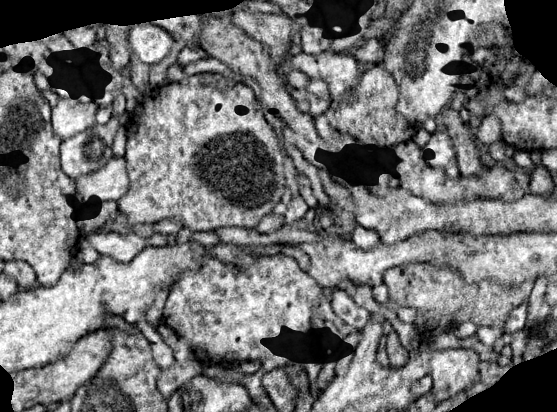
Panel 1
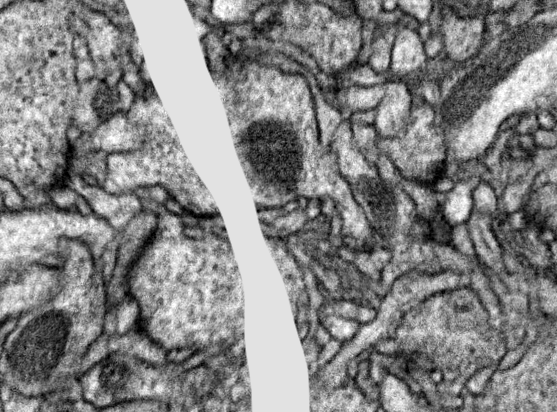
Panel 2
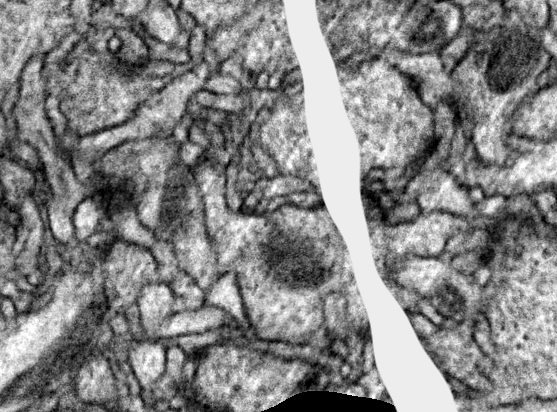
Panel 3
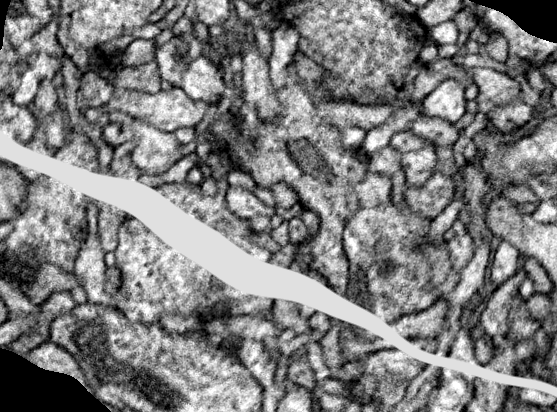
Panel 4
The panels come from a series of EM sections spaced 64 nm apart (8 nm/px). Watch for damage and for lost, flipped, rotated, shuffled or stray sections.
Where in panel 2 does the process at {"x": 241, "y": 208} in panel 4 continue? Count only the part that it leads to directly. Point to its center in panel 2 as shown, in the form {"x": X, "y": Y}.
{"x": 287, "y": 224}

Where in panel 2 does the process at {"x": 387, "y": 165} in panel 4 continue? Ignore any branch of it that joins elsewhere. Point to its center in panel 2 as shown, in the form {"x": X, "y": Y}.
{"x": 386, "y": 170}

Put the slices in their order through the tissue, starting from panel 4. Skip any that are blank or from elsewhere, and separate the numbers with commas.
4, 3, 2, 1

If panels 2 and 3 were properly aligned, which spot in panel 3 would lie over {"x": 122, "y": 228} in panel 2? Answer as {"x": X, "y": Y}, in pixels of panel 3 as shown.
{"x": 442, "y": 176}

